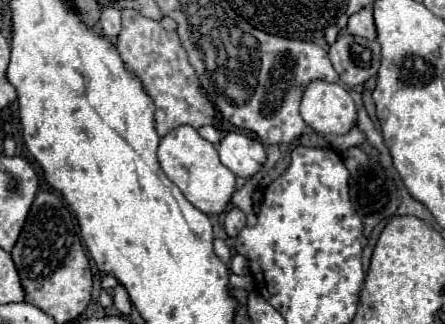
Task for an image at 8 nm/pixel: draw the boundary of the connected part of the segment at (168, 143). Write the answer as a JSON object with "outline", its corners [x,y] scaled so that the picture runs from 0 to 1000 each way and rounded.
{"outline":[[[429,386],[380,404],[353,460],[353,485],[366,534],[407,583],[407,596],[456,657],[497,657],[519,620],[528,590],[528,540],[492,497],[488,454],[461,435]]]}

